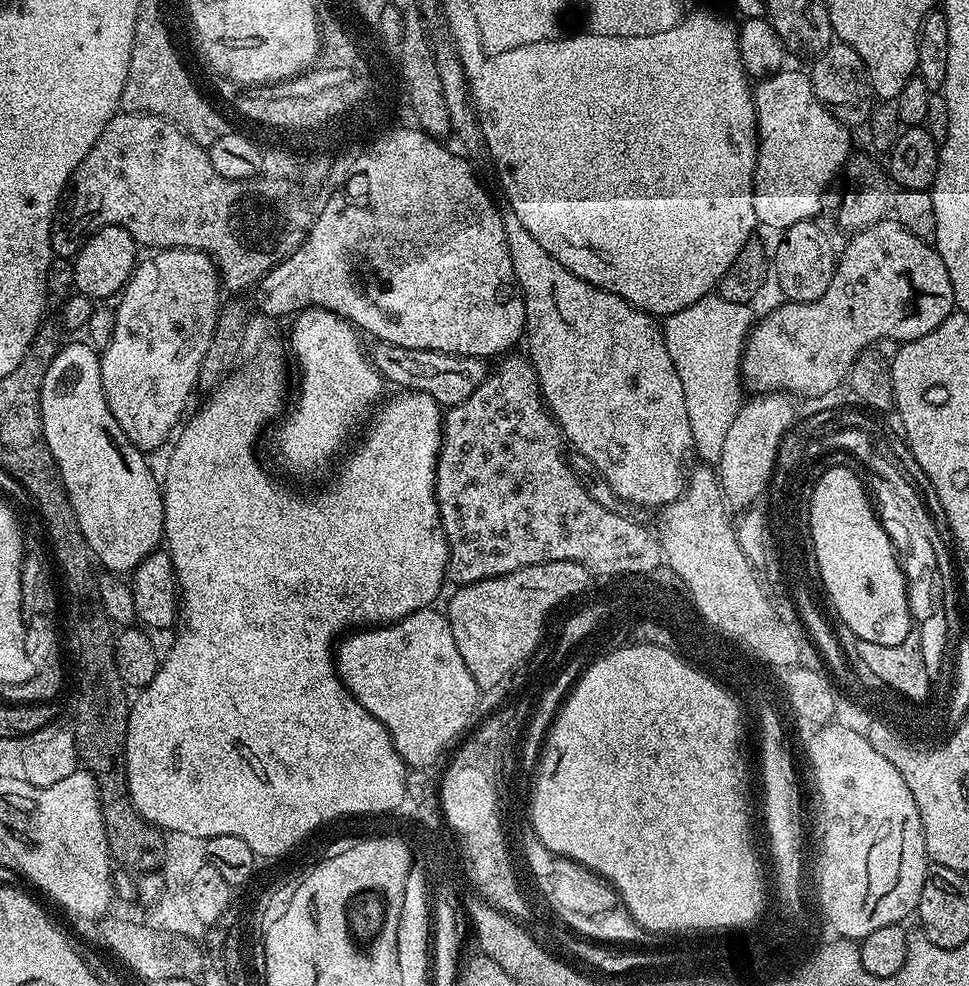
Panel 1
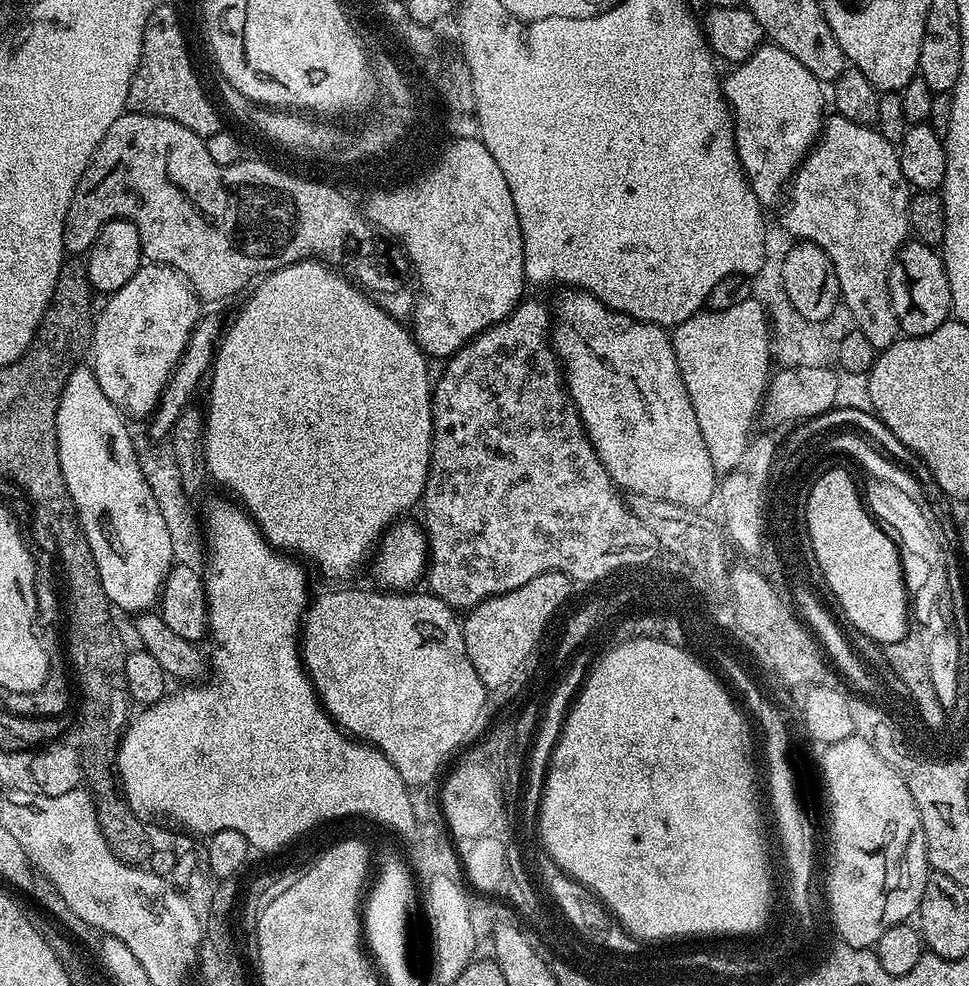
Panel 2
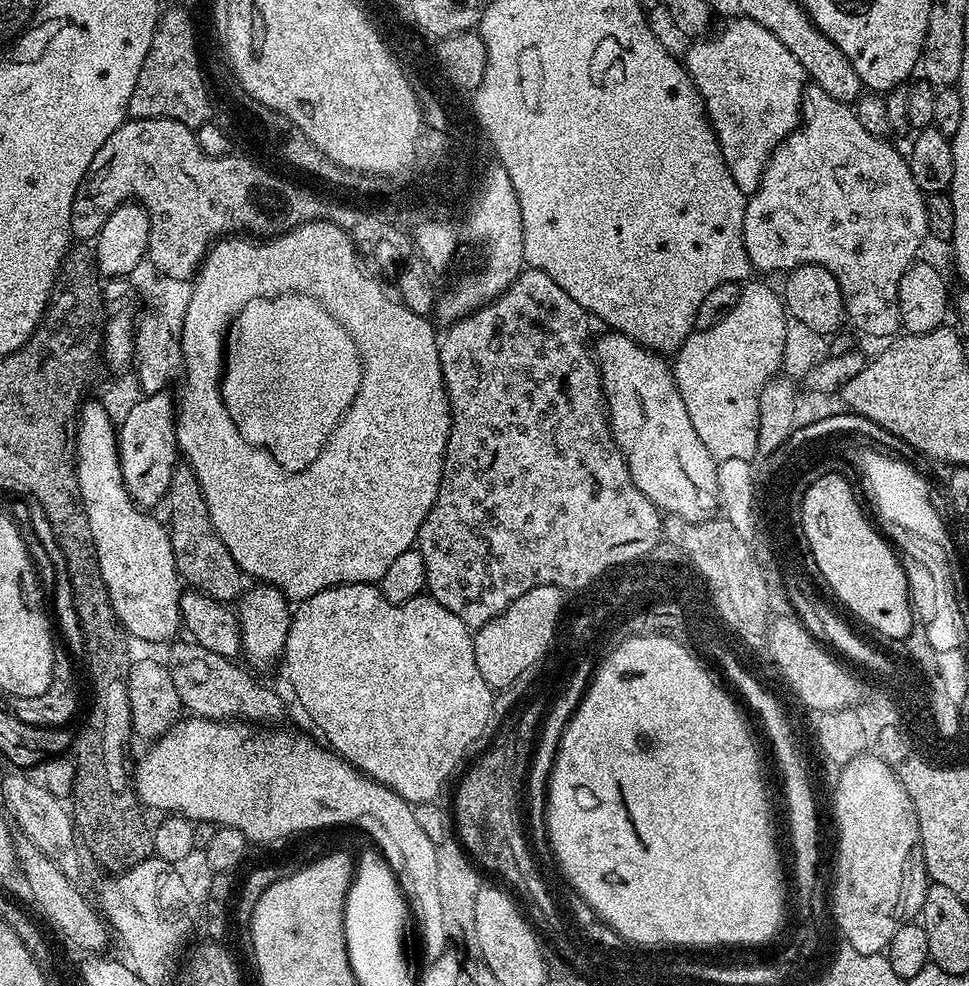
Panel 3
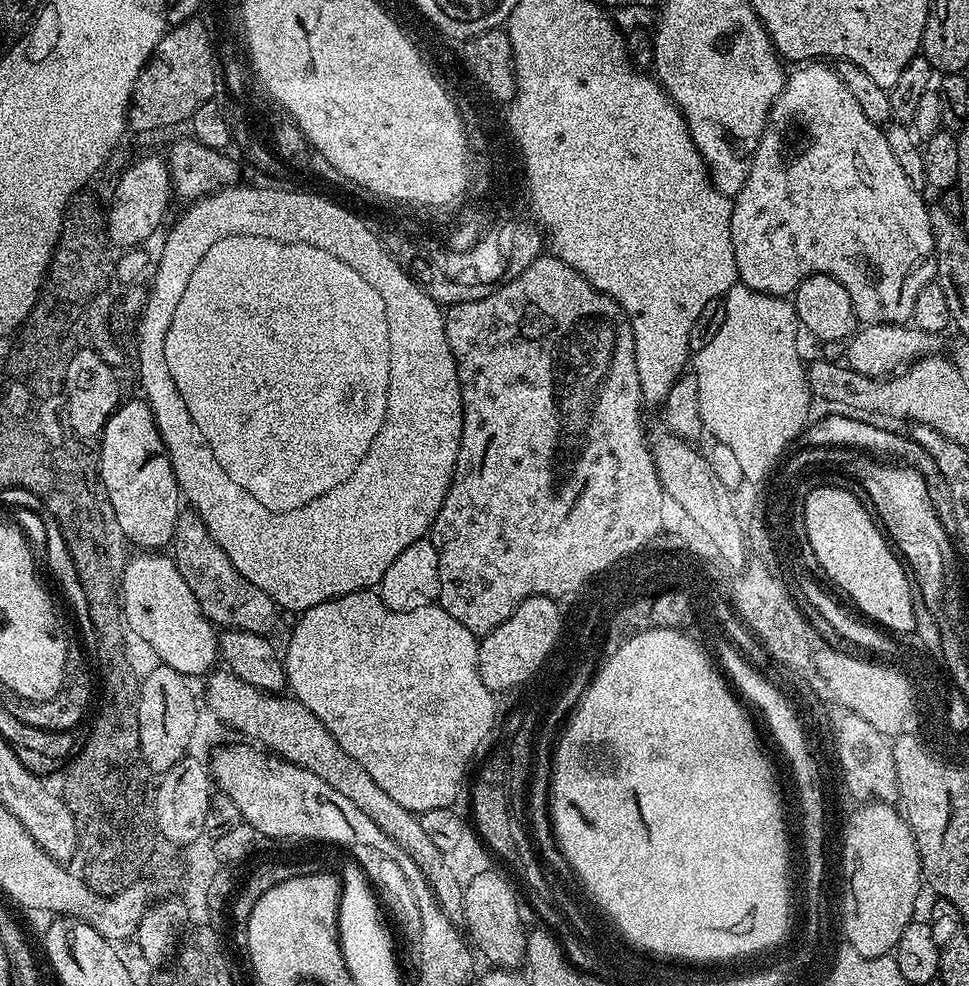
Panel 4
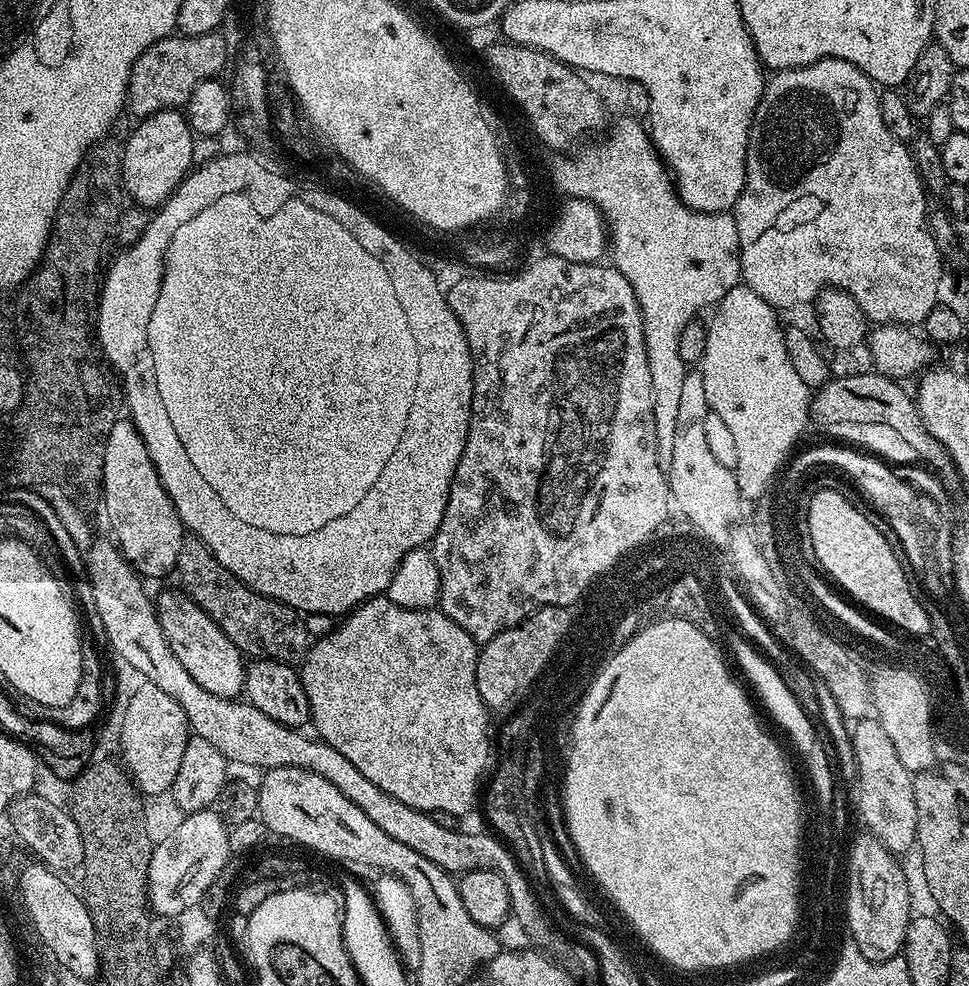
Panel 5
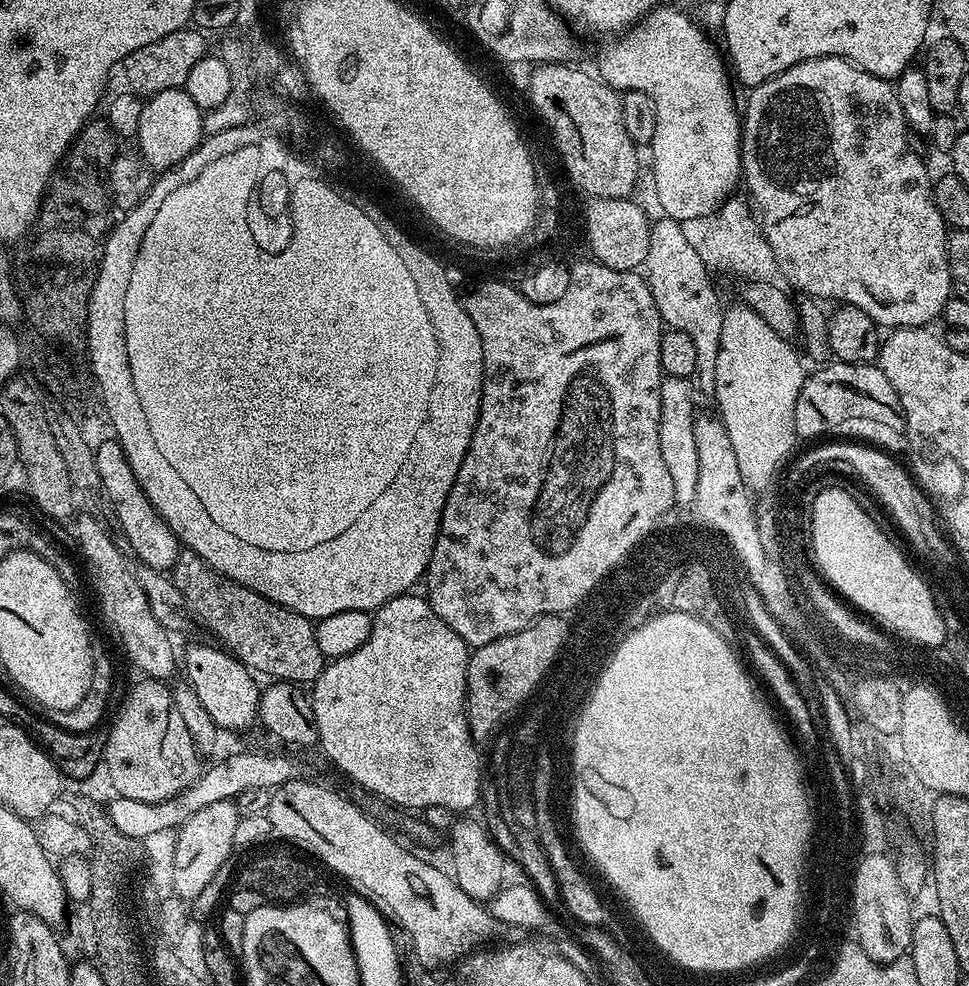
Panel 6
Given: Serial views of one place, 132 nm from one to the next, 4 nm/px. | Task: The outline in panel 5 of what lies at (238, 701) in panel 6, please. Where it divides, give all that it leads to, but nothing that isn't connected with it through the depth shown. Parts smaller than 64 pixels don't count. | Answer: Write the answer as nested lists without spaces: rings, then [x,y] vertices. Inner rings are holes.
[[[183,591],[164,592],[155,597],[156,617],[160,623],[162,634],[174,650],[174,658],[182,662],[182,666],[206,690],[215,696],[221,696],[224,700],[239,697],[244,690],[244,669],[246,660],[242,653],[222,634],[222,630],[190,597]]]

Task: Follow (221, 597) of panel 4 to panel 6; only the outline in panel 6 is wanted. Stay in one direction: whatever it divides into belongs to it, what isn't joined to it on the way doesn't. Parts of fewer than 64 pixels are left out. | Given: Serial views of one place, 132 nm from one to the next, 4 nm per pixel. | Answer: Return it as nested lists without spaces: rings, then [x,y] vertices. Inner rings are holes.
[[[187,550],[178,554],[170,575],[182,598],[186,598],[189,613],[203,627],[205,624],[221,640],[217,641],[253,673],[287,680],[297,686],[311,685],[322,674],[326,659],[318,648],[313,621],[289,608],[278,607],[262,598],[262,594],[254,594],[254,590],[226,578],[198,554]]]

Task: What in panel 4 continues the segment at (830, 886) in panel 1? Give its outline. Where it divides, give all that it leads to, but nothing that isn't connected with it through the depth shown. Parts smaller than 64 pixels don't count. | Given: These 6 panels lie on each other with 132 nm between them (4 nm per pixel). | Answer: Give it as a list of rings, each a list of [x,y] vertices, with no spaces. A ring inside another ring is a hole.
[[[868,805],[853,814],[851,832],[848,832],[847,872],[848,935],[864,955],[880,952],[887,956],[895,949],[898,938],[902,938],[902,930],[906,930],[906,926],[917,915],[916,899],[922,889],[918,846],[908,821],[900,812],[894,814],[888,808]]]

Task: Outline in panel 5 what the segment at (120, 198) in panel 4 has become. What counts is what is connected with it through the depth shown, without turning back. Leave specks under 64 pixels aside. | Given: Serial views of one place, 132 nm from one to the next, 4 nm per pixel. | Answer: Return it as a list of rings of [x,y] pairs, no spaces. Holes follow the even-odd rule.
[[[173,110],[170,112],[159,112],[158,114],[154,114],[153,116],[145,116],[137,124],[140,125],[138,125],[137,128],[134,129],[133,132],[129,134],[128,141],[125,142],[124,148],[122,147],[122,159],[120,162],[122,188],[123,191],[127,193],[127,195],[129,192],[129,194],[133,196],[133,198],[131,199],[135,201],[135,203],[139,205],[141,208],[147,210],[155,210],[159,208],[160,205],[163,204],[164,201],[167,200],[168,197],[171,196],[173,192],[176,191],[177,186],[179,186],[179,184],[183,182],[184,177],[189,175],[189,173],[193,171],[194,161],[192,158],[192,146],[194,143],[194,133],[192,131],[191,126],[189,126],[183,111],[180,110]]]

